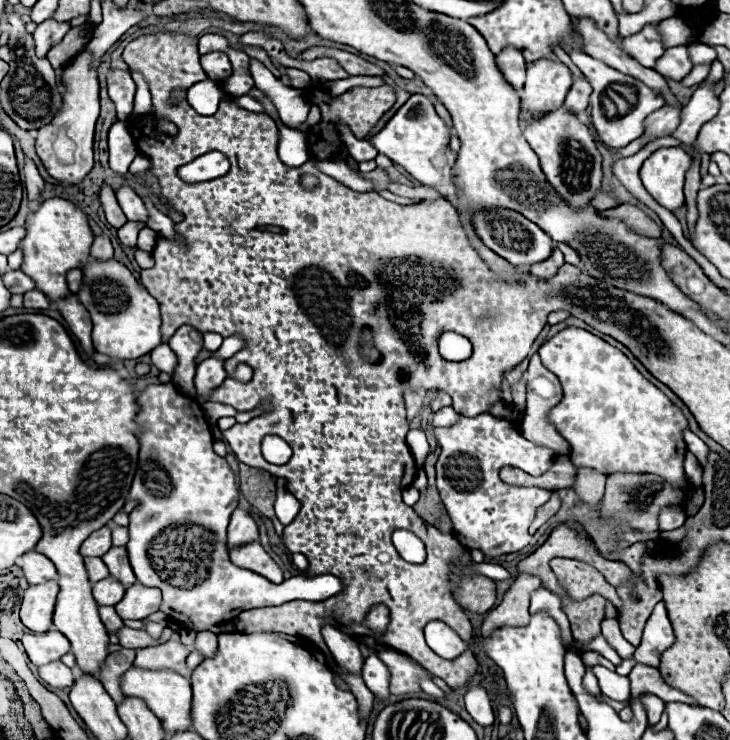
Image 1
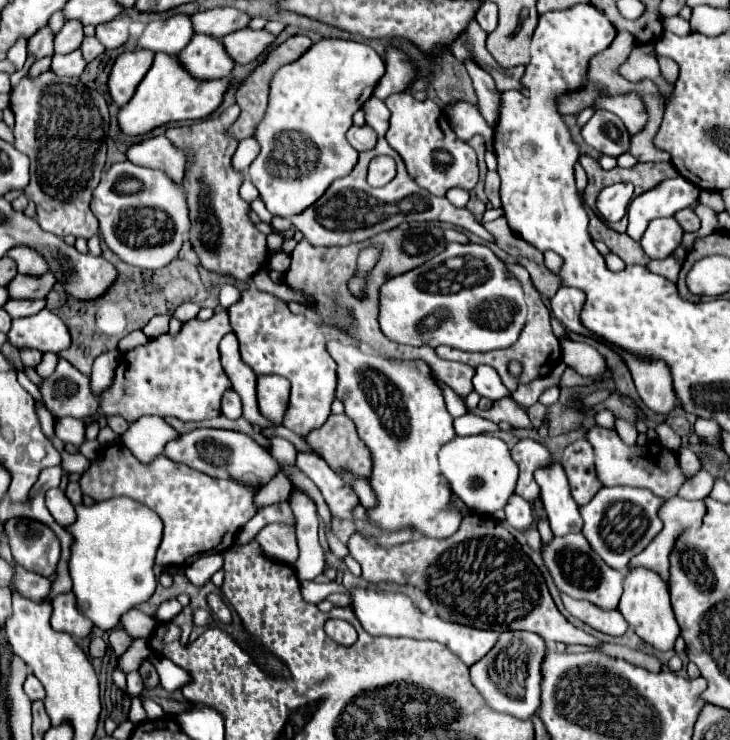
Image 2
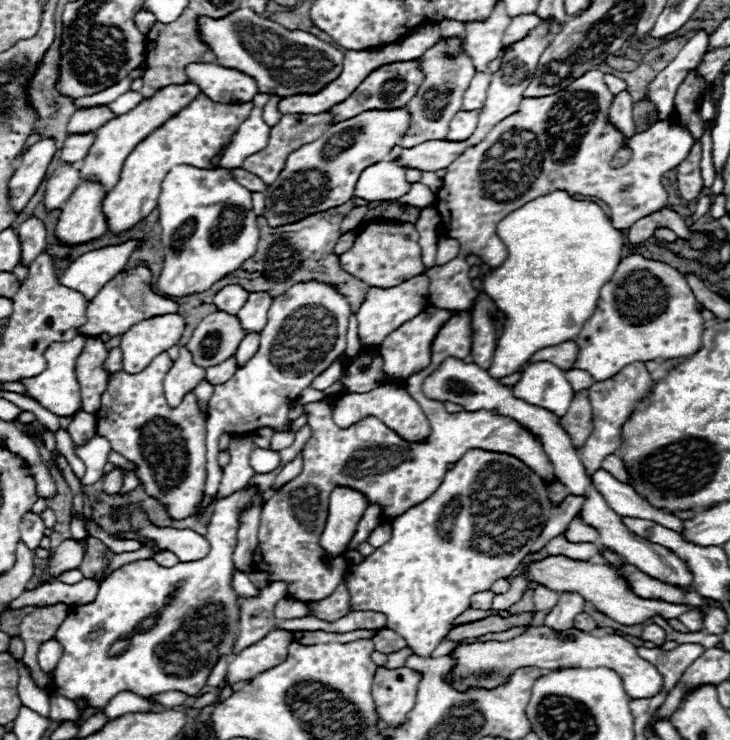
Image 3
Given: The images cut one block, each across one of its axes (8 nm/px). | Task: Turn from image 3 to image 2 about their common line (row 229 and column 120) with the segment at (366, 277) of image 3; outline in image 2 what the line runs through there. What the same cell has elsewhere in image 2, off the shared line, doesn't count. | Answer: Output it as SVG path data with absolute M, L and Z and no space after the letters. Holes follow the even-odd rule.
M220 312L206 322L184 322L176 338L162 334L124 354L116 368L112 386L100 396L98 414L120 414L128 422L146 414L174 416L184 422L202 422L220 416L220 400L224 392L232 388L218 352L218 344L228 332L232 332L228 312Z

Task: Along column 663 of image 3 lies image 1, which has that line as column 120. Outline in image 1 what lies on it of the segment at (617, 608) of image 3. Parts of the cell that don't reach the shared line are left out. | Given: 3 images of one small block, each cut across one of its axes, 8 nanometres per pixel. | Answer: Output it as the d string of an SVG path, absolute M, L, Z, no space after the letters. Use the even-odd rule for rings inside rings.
M136 582L132 588L126 588L124 600L116 604L116 612L124 620L144 620L160 610L160 602L162 596L158 588L148 588Z

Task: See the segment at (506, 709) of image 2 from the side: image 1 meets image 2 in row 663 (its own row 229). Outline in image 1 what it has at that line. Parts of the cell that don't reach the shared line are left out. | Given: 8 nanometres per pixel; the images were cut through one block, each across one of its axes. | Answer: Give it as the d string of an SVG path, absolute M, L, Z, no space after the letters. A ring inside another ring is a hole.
M492 208L488 212L480 212L474 218L474 226L482 242L498 256L504 256L514 266L532 266L532 264L544 262L554 248L554 240L542 228L532 224L520 212L514 212L508 208Z

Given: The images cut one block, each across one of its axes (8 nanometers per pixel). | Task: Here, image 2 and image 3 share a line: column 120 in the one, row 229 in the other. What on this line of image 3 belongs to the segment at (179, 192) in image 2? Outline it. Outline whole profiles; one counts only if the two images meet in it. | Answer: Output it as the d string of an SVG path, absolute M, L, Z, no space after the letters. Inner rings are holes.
M188 164L172 168L162 182L158 212L166 256L154 288L168 298L186 298L210 290L218 280L236 272L258 248L260 230L252 210L252 192L240 186L228 168L206 170Z

